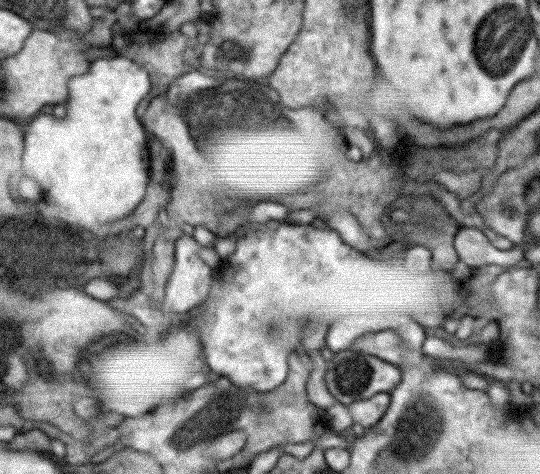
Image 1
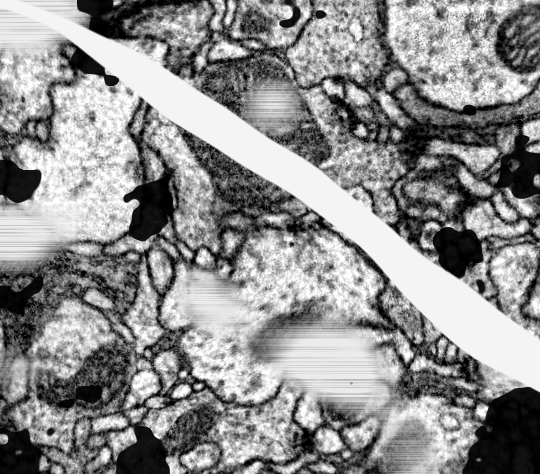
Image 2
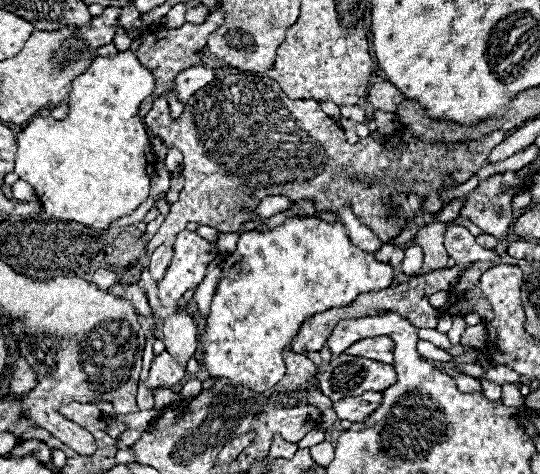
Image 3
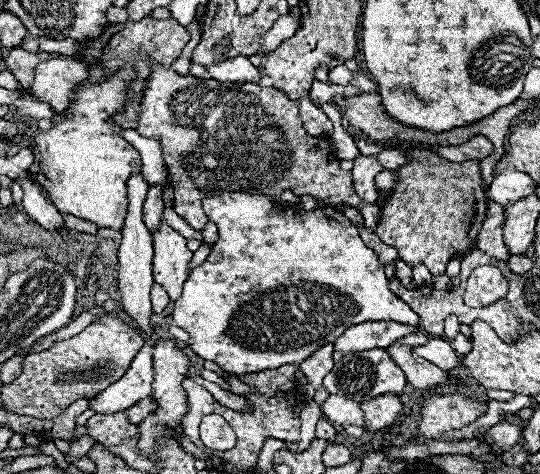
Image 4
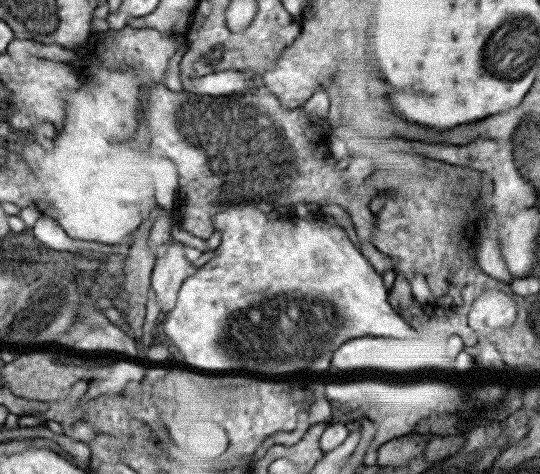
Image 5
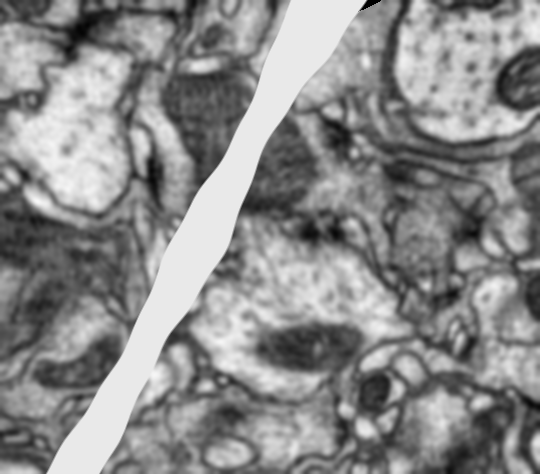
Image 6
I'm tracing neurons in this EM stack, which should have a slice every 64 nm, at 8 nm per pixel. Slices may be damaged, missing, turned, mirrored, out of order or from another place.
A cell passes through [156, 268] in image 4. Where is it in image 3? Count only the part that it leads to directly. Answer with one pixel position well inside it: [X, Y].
[191, 253]

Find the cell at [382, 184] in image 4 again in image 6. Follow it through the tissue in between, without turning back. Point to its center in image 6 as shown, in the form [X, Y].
[406, 191]

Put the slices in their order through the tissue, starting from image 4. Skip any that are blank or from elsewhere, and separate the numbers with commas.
4, 5, 6, 2, 1, 3

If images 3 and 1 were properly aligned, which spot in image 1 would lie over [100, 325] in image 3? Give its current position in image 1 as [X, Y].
[96, 333]

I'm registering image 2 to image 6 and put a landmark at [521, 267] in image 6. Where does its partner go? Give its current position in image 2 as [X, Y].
[537, 235]

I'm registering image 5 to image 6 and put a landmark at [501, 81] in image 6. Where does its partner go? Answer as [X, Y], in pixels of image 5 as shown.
[487, 49]

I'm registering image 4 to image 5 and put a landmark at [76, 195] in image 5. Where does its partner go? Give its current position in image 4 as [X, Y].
[66, 167]

